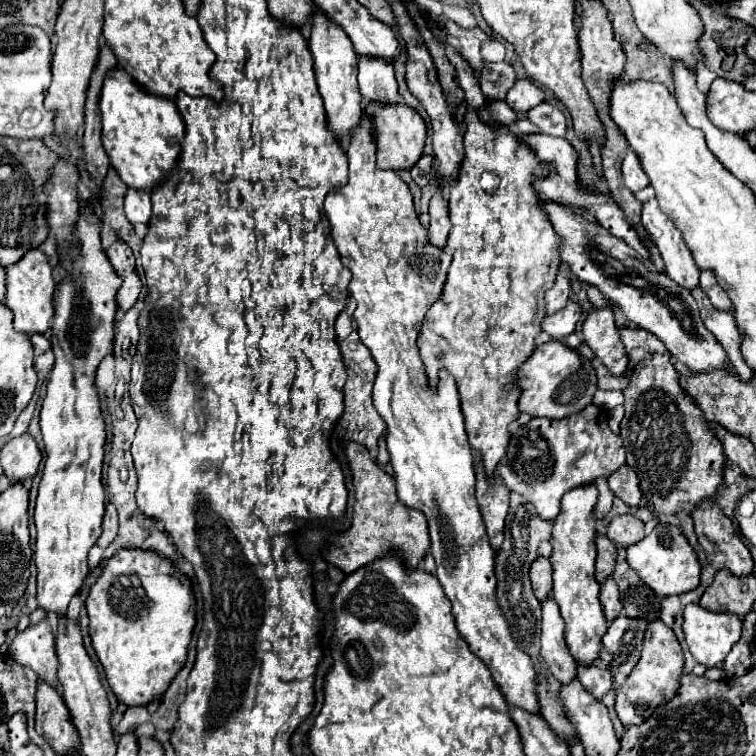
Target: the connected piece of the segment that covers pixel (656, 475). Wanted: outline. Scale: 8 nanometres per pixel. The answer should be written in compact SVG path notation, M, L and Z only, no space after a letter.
M631 326L621 328L619 332L629 356L629 366L625 370L629 386L625 390L625 418L621 422L621 438L627 450L627 466L637 472L641 480L641 490L653 502L655 514L669 516L681 512L685 504L699 506L701 500L711 500L723 482L723 466L727 462L721 442L713 434L711 424L705 420L703 410L679 386L679 372L673 366L671 354L665 350L663 342L655 334L647 334L647 330L635 330Z

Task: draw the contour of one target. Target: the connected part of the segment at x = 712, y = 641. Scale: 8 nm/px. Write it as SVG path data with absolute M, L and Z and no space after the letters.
M695 602L685 606L685 622L683 622L683 630L685 630L685 640L687 646L693 654L693 658L707 666L713 668L717 664L721 664L725 660L725 656L731 652L733 644L741 638L741 624L743 620L737 618L735 614L725 614L725 612L711 612Z

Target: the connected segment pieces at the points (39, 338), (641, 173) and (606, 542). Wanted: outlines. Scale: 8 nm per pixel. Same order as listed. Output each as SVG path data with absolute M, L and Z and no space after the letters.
M33 334L31 344L33 344L33 350L35 350L35 356L39 356L39 354L43 354L51 348L51 342L43 334Z
M633 150L627 152L627 156L623 160L623 166L621 166L621 172L623 172L623 178L625 178L625 186L631 192L639 192L649 184L649 178L645 176L645 170L639 162L639 156Z
M597 534L595 542L597 542L597 574L595 574L595 578L599 584L603 584L613 574L617 550L615 550L613 542L603 534Z

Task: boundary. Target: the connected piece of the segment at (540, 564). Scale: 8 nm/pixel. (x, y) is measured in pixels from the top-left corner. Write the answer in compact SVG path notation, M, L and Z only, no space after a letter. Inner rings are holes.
M539 556L533 566L531 566L531 584L533 584L533 594L539 602L547 600L549 594L551 594L551 586L553 586L553 580L551 580L551 562L543 556Z

